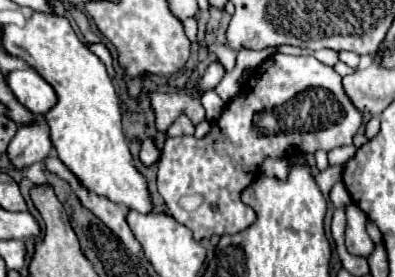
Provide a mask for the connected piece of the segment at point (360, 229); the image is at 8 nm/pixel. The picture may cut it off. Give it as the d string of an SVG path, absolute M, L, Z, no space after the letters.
M350 207L350 211L346 211L346 219L348 219L346 223L348 253L358 255L358 257L370 257L370 253L374 251L374 241L366 233L368 217L358 207Z

